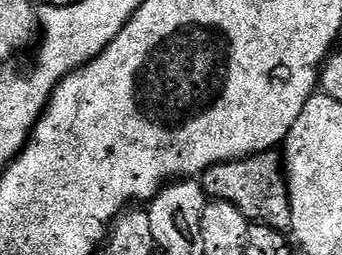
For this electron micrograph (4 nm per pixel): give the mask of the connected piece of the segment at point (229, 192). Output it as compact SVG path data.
M279 151L259 152L245 160L231 160L214 166L202 177L205 196L230 202L253 224L265 224L285 234L291 233L294 210L290 206L284 157Z

